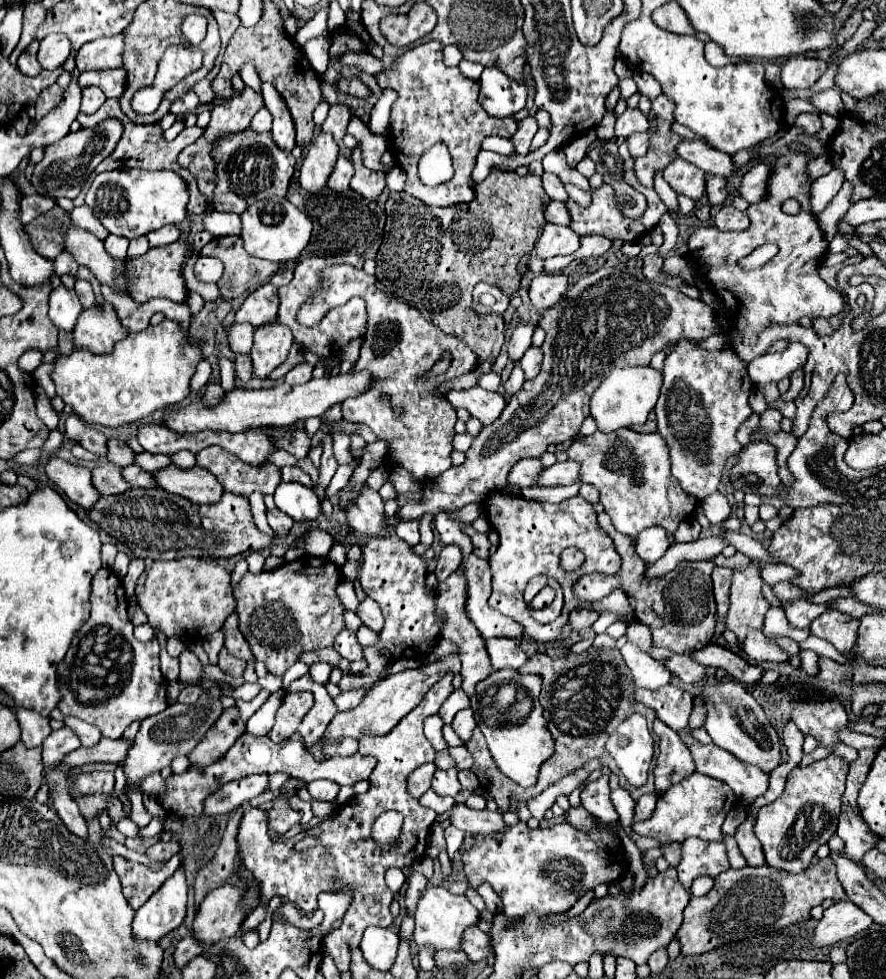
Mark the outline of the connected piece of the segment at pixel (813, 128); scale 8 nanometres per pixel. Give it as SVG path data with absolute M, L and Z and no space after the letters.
M800 114L800 116L794 120L794 126L800 128L800 130L804 130L806 134L814 134L814 132L818 132L818 130L822 128L820 118L818 118L816 114Z

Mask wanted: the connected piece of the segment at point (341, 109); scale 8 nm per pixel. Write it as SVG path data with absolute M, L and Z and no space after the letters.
M344 104L332 106L326 122L322 124L322 132L332 134L334 140L340 144L342 138L344 138L344 134L346 134L346 126L348 126L350 116L352 116L352 112L350 112L350 108L346 108Z

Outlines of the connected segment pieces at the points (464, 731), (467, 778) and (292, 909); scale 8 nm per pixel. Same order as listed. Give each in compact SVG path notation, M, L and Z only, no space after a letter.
M470 708L460 710L460 712L454 716L452 728L454 728L454 732L460 736L460 740L466 744L466 742L472 738L472 732L474 732L474 728L476 728L474 712L472 712Z
M458 770L458 780L460 780L462 788L466 788L470 792L478 788L478 778L476 778L476 774L472 770Z
M284 902L280 908L278 908L278 916L282 918L282 920L286 920L286 922L290 922L292 926L298 926L298 928L306 928L306 930L310 930L310 928L316 928L320 922L322 922L322 910L316 910L310 918L304 914L304 912L300 912L294 904L290 904L290 902Z

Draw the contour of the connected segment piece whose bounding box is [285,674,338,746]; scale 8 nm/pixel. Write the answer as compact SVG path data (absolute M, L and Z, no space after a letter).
M308 674L302 676L302 678L298 678L298 680L294 680L285 690L286 693L301 691L312 692L316 702L314 702L312 710L304 716L304 720L298 726L296 732L306 740L306 744L314 746L322 738L322 734L326 732L326 728L328 728L330 720L334 718L334 714L338 712L338 708L334 706L334 700L328 694L326 686L314 682Z

